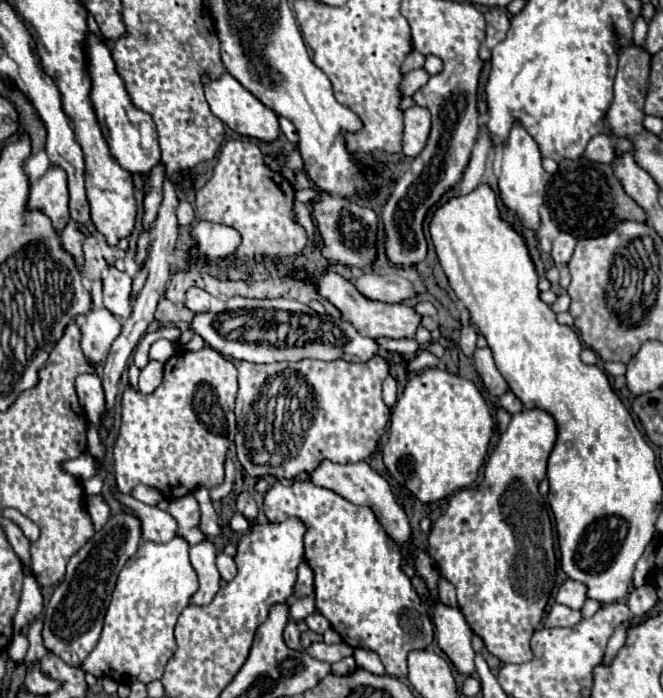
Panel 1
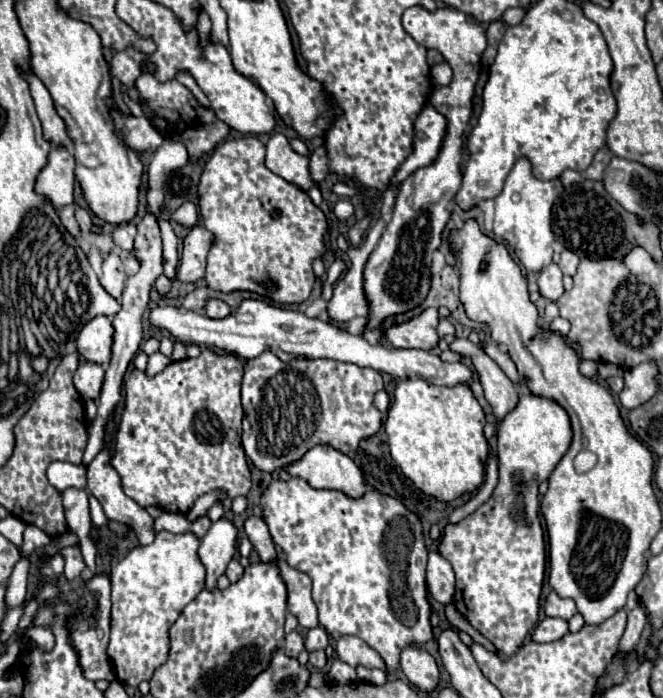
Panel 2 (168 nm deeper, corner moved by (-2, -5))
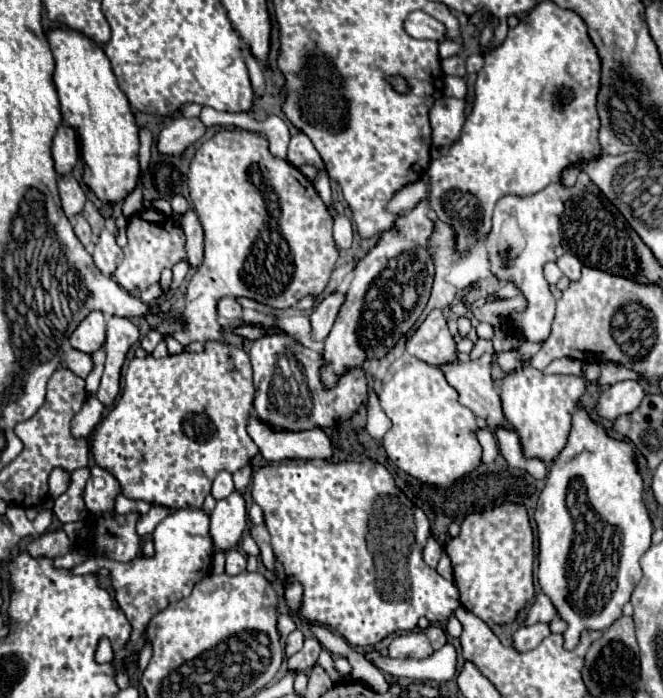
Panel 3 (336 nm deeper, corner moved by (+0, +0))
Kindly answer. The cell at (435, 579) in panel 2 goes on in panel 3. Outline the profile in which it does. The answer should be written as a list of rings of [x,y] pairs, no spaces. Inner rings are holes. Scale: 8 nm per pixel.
[[[429,537],[427,539],[427,545],[425,545],[425,549],[423,549],[423,559],[425,559],[425,563],[429,565],[429,567],[437,567],[437,563],[439,563],[439,559],[441,559],[441,547],[439,547],[439,543],[433,539],[433,537]]]

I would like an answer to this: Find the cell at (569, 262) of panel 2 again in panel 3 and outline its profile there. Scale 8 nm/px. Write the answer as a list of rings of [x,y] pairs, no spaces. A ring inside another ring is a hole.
[[[565,253],[563,257],[557,259],[557,265],[561,267],[561,271],[571,279],[571,281],[577,281],[581,277],[581,263],[577,261],[577,257]]]

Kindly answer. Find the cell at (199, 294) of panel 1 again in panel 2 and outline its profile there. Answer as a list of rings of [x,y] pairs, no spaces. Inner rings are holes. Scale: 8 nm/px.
[[[215,298],[207,302],[205,310],[207,310],[209,318],[225,318],[225,316],[231,314],[231,308],[223,300],[215,300]]]

